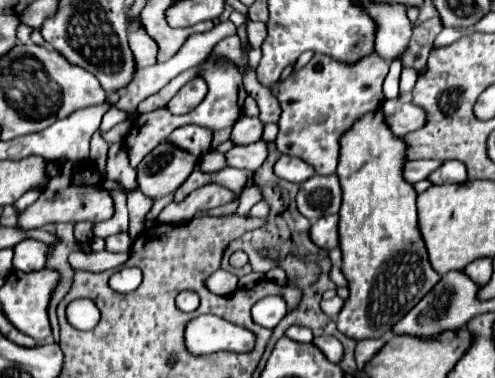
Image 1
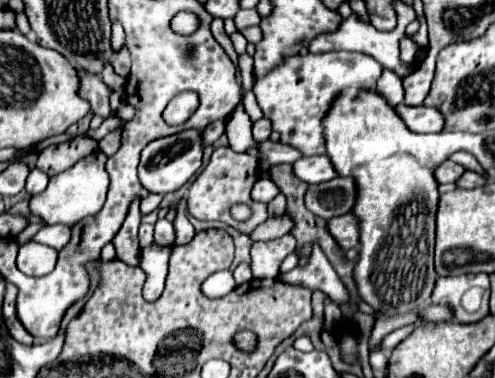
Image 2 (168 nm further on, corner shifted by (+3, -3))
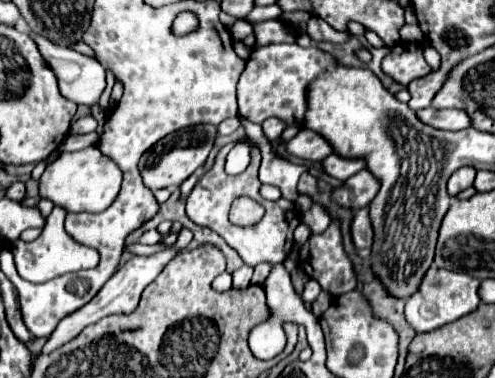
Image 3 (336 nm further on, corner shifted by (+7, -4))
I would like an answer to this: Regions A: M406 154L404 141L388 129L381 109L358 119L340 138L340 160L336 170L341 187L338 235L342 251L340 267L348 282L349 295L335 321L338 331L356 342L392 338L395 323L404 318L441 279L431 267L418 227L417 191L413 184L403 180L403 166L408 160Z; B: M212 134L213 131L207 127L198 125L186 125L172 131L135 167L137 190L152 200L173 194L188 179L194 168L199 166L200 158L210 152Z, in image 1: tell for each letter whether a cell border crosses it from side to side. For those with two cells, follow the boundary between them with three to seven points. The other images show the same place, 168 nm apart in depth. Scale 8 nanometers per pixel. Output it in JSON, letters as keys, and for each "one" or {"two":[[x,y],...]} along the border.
{"A":"one","B":{"two":[[163,142],[174,144],[199,159]]}}

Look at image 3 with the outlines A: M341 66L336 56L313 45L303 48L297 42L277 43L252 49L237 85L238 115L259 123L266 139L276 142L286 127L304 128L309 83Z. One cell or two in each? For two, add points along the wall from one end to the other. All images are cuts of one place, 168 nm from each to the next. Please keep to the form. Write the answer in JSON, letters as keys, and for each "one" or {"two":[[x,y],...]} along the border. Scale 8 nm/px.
{"A":{"two":[[259,123],[270,116],[275,116],[286,126]]}}

